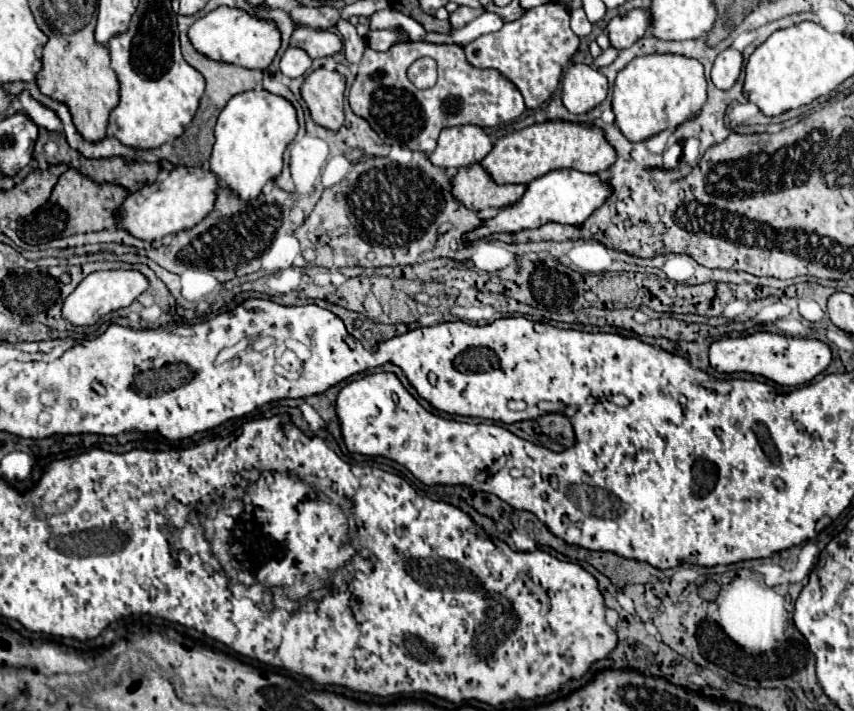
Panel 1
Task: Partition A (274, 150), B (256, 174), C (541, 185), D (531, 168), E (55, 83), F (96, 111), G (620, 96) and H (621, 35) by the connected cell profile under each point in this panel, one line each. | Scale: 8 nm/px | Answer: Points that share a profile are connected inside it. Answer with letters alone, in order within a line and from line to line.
A B
C
D
E F
G
H

